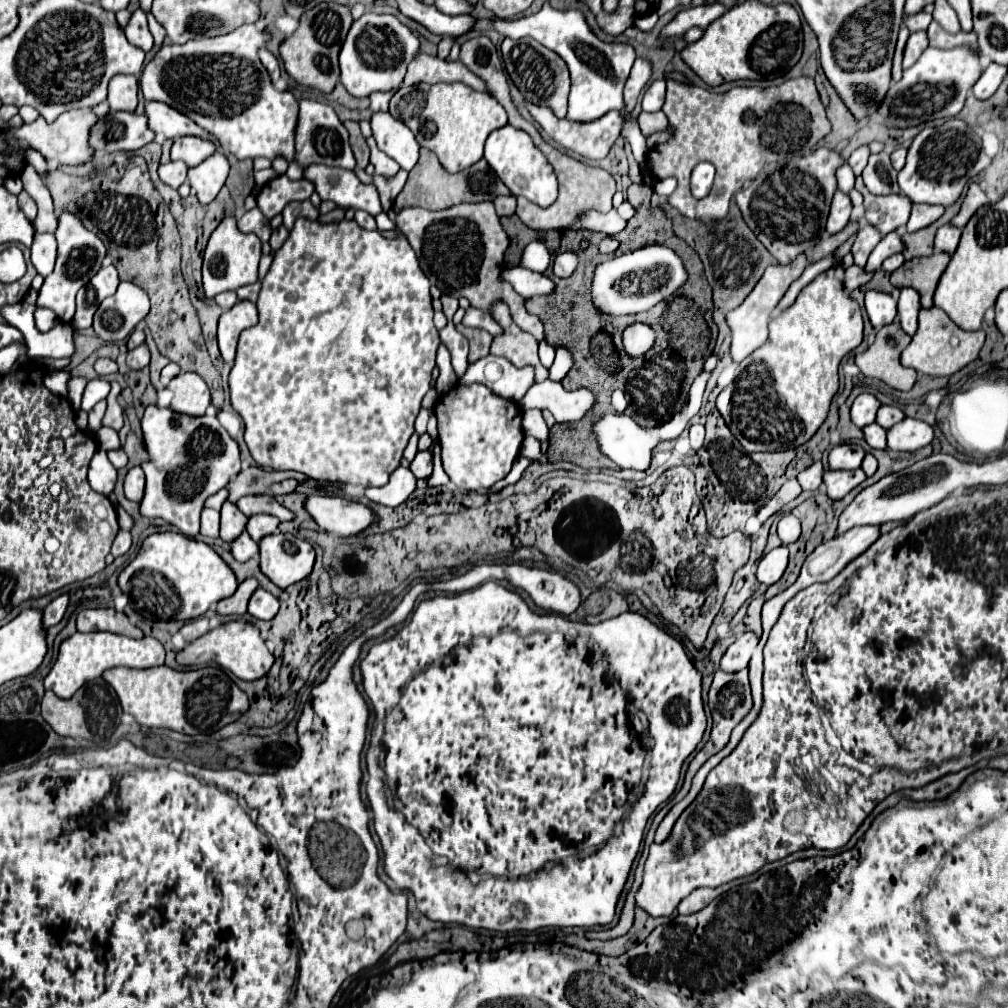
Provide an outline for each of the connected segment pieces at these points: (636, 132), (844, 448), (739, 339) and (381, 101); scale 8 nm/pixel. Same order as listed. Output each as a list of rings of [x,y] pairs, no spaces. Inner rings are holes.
[[[624,115],[624,117],[624,127],[622,127],[620,136],[630,144],[633,156],[640,164],[645,161],[648,154],[647,151],[649,151],[646,139],[640,132],[640,128],[638,128],[637,119],[633,115]]]
[[[840,444],[834,446],[828,454],[828,462],[832,470],[856,470],[864,458],[864,450],[856,444]]]
[[[804,254],[794,258],[790,264],[772,264],[772,266],[768,266],[764,270],[762,278],[756,282],[756,286],[748,294],[748,298],[744,298],[744,302],[738,308],[734,308],[726,314],[726,324],[732,332],[732,342],[730,342],[732,362],[742,362],[748,354],[752,354],[758,346],[762,346],[762,342],[768,338],[768,328],[766,326],[770,322],[772,310],[776,308],[776,304],[780,302],[780,298],[784,296],[788,286],[804,272],[806,266],[808,266],[808,260],[806,260]]]
[[[388,90],[388,92],[372,92],[370,96],[368,96],[368,100],[370,100],[370,110],[372,112],[376,112],[376,110],[388,110],[388,102],[390,102],[390,98],[394,96],[394,92],[396,90]]]

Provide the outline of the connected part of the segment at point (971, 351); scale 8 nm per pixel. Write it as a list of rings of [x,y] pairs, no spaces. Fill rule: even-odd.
[[[932,306],[928,310],[920,310],[918,316],[918,330],[912,336],[912,342],[904,348],[900,362],[902,366],[914,368],[916,372],[928,374],[928,376],[952,376],[954,372],[958,372],[960,368],[964,368],[966,364],[970,364],[972,360],[976,360],[980,348],[984,344],[984,330],[976,330],[976,332],[966,332],[962,328],[958,328],[944,310]],[[952,336],[958,338],[958,344],[952,346]]]

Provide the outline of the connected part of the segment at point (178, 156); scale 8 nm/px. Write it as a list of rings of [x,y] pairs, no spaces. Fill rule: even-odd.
[[[180,136],[174,140],[172,146],[172,160],[182,160],[188,166],[196,166],[206,160],[216,150],[210,138],[200,136]]]

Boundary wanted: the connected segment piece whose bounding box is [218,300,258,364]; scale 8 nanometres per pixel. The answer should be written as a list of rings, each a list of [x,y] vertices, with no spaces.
[[[242,300],[236,302],[228,312],[224,312],[218,320],[218,348],[224,362],[232,364],[236,356],[236,344],[240,332],[254,326],[258,322],[258,310],[252,302]]]

